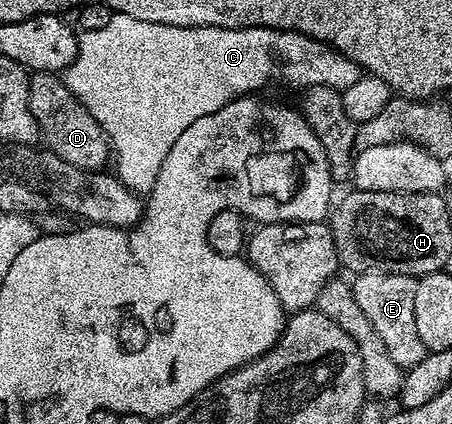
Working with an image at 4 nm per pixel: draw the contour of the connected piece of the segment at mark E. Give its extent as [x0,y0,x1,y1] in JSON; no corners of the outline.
[353,273,428,371]

